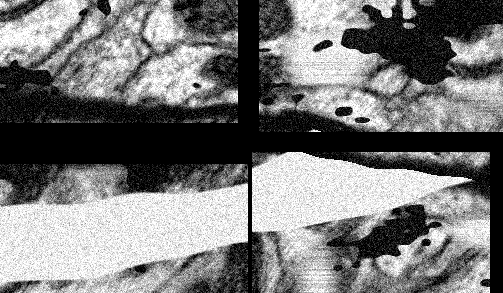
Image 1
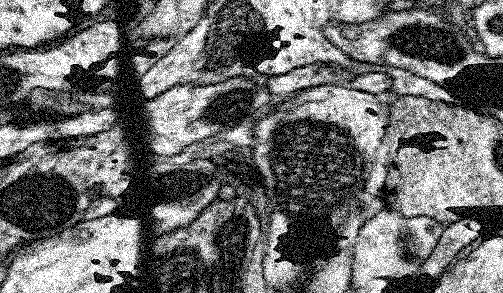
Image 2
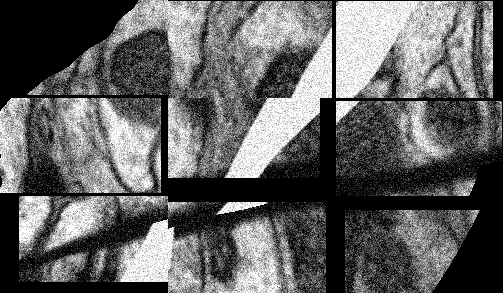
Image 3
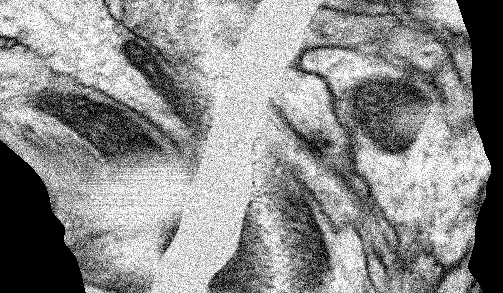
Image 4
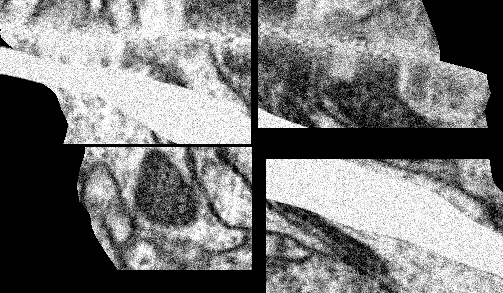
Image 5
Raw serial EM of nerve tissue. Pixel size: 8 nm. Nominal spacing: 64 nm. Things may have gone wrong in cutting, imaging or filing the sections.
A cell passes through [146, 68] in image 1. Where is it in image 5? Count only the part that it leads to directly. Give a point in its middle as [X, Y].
[232, 199]

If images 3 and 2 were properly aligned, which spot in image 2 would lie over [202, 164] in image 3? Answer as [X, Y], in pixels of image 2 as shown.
[193, 135]

